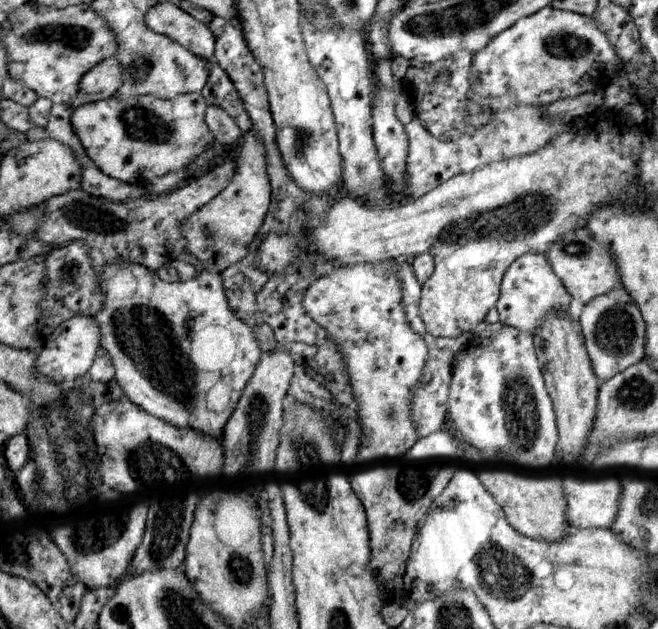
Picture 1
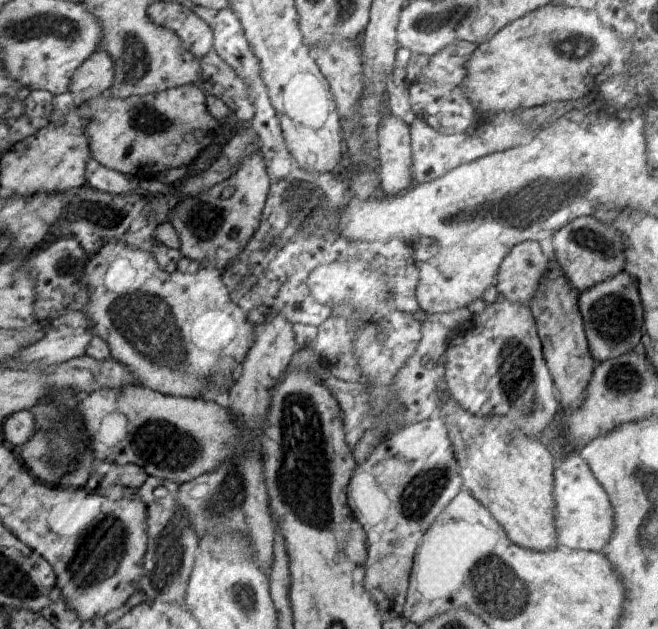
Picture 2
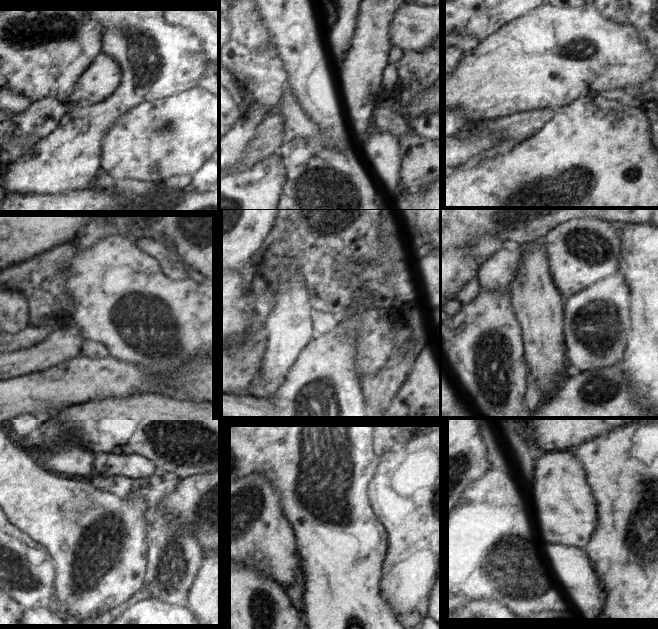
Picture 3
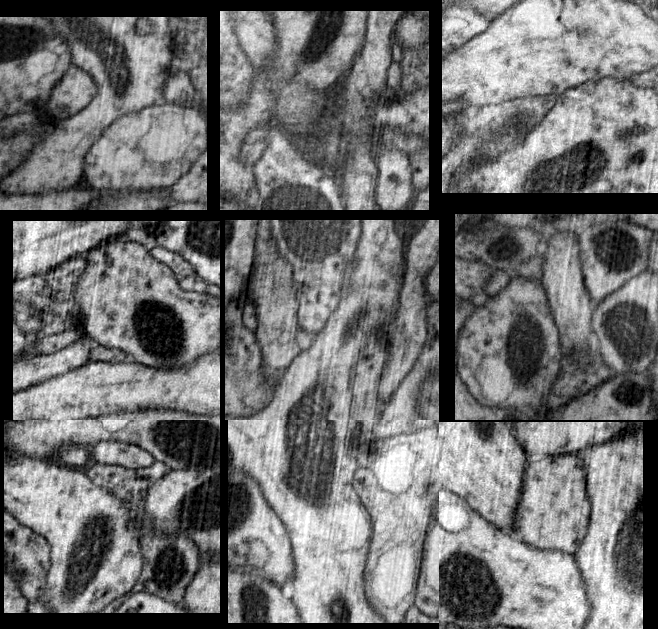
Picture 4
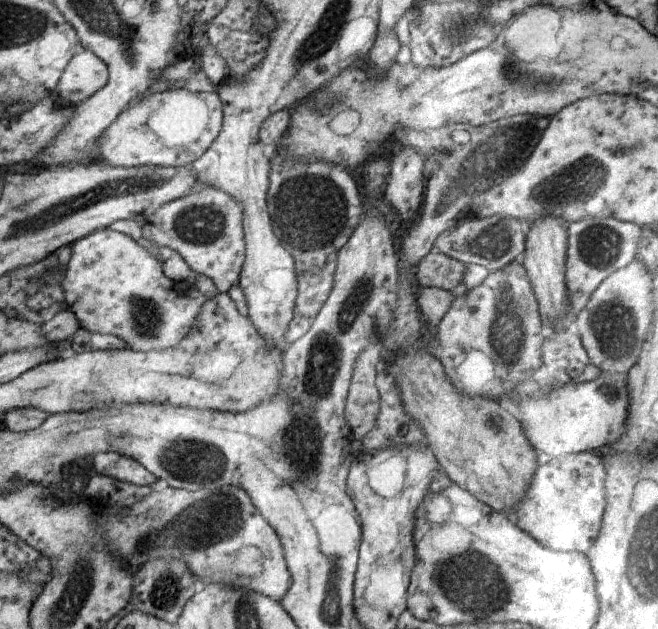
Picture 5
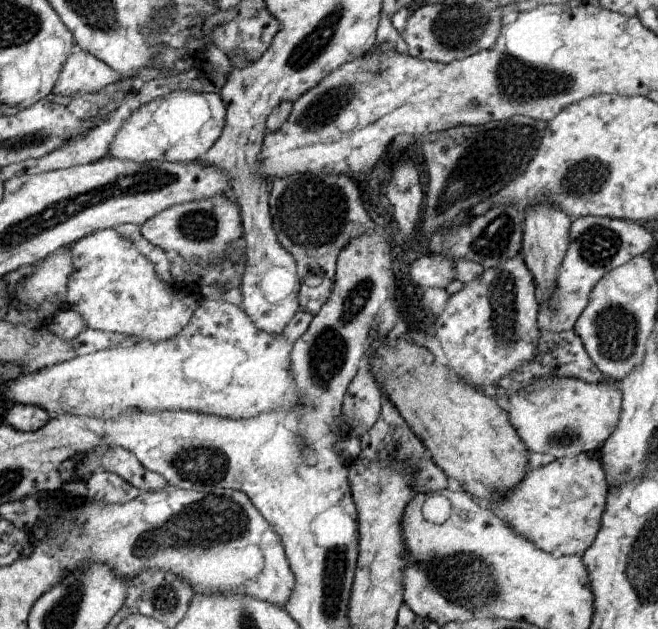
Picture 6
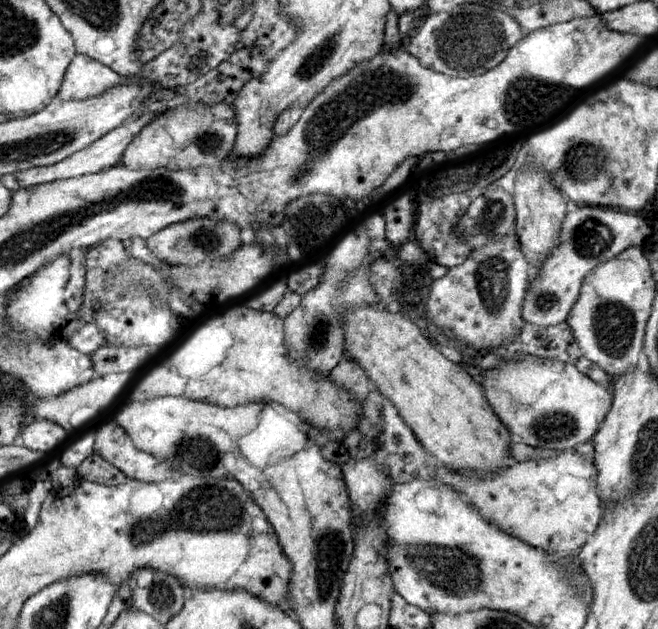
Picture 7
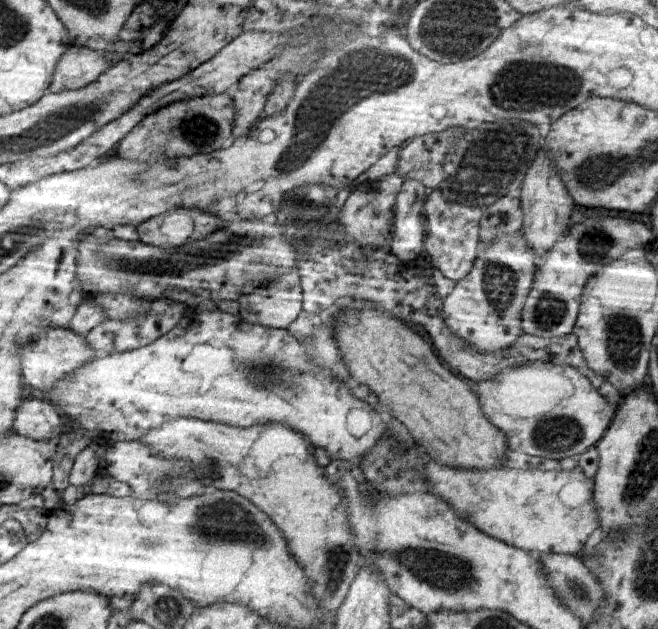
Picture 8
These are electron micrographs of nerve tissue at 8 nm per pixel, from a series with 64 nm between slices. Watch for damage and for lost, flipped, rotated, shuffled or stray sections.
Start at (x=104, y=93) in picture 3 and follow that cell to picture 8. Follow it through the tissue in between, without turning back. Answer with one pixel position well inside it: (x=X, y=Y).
(x=80, y=66)

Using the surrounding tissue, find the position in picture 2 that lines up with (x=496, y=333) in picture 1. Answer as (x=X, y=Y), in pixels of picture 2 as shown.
(x=495, y=315)

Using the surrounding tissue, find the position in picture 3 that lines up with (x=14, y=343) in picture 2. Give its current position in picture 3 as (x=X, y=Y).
(x=11, y=347)

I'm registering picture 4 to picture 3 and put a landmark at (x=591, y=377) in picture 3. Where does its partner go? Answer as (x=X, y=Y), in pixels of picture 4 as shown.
(x=625, y=376)

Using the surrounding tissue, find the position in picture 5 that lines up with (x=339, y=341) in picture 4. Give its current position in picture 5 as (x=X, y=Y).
(x=334, y=331)

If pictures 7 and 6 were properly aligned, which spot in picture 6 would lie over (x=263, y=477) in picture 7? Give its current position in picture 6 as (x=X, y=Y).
(x=272, y=490)

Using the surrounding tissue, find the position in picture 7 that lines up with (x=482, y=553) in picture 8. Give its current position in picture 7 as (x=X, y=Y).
(x=478, y=547)

